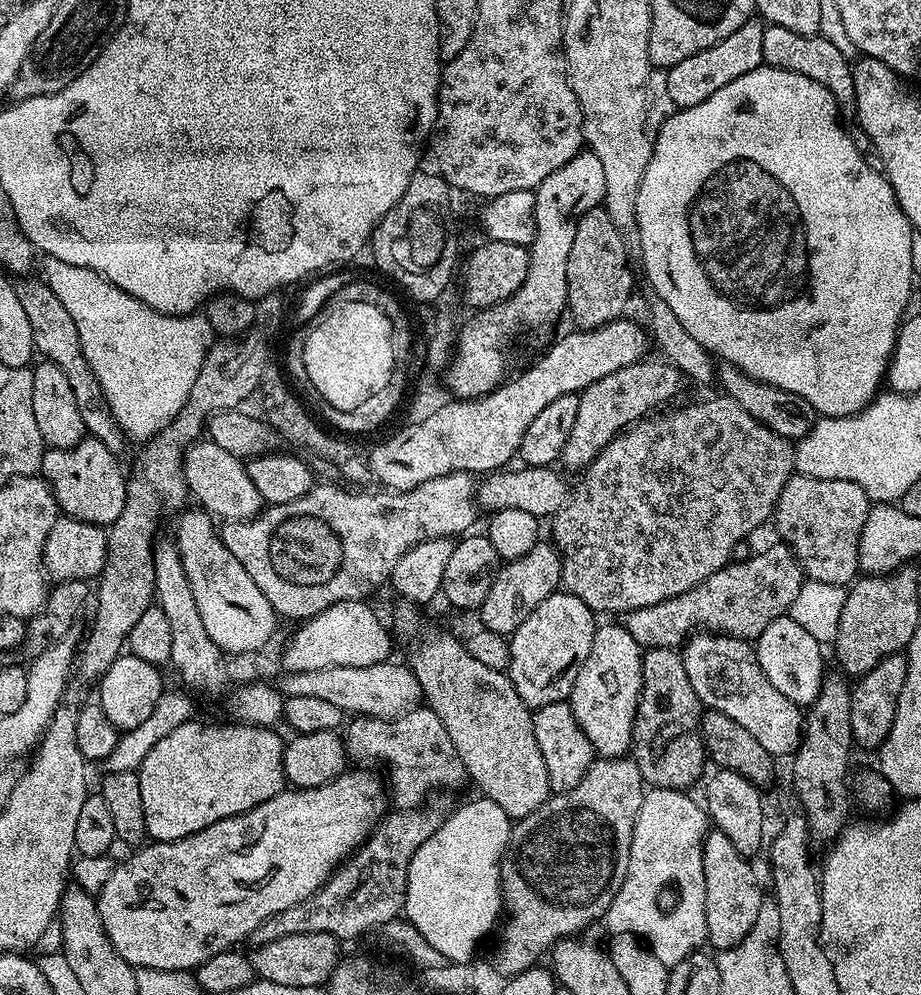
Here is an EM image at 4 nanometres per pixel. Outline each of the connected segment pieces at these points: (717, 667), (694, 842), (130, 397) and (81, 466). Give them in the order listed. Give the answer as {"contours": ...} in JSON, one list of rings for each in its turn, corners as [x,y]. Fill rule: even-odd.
{"contours":[[[[696,634],[683,645],[682,655],[686,666],[686,678],[690,678],[690,686],[694,686],[694,694],[698,694],[705,709],[721,711],[722,714],[734,719],[747,733],[755,737],[755,741],[763,749],[777,757],[781,758],[784,755],[787,757],[800,747],[805,713],[801,705],[790,702],[786,694],[778,694],[778,690],[770,686],[770,678],[766,678],[756,657],[756,649],[749,641],[719,634]]],[[[649,787],[642,798],[642,806],[638,806],[638,818],[634,818],[634,834],[630,842],[630,858],[628,859],[628,869],[626,870],[626,878],[622,882],[622,886],[618,890],[618,894],[614,894],[614,902],[610,902],[610,906],[606,910],[602,921],[603,927],[608,927],[607,935],[609,937],[618,934],[630,934],[631,936],[639,936],[641,940],[647,944],[648,948],[654,954],[654,958],[658,958],[658,962],[662,962],[662,966],[668,969],[678,966],[678,962],[682,962],[682,958],[686,958],[690,954],[701,951],[705,947],[708,938],[708,927],[706,926],[706,874],[702,874],[702,850],[704,849],[704,840],[708,837],[710,831],[710,817],[706,811],[705,805],[699,799],[691,800],[687,791],[678,788],[654,788]],[[671,884],[676,884],[676,905],[673,908],[664,908],[664,904],[660,899],[664,896],[664,891]]],[[[65,264],[62,271],[68,279],[64,288],[62,287],[64,304],[76,319],[76,325],[80,327],[82,354],[86,354],[90,370],[94,370],[94,378],[98,378],[102,386],[106,407],[112,411],[112,416],[129,441],[151,440],[163,428],[170,426],[182,406],[186,406],[186,398],[190,398],[190,388],[194,386],[206,354],[214,343],[214,333],[207,315],[165,314],[126,294],[126,290],[122,290],[117,284],[97,278],[98,273],[94,270]]],[[[85,438],[73,448],[48,448],[40,463],[39,475],[52,488],[56,507],[70,518],[110,526],[122,514],[128,482],[120,469],[121,457],[95,438]]]]}

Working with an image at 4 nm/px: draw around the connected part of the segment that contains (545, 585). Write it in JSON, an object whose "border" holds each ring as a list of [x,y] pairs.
{"border":[[[551,542],[536,544],[534,550],[530,550],[530,554],[507,561],[497,572],[490,586],[490,594],[486,594],[486,602],[482,602],[478,609],[479,623],[494,630],[494,634],[511,637],[512,632],[518,630],[518,626],[522,626],[522,622],[526,622],[526,618],[530,618],[530,614],[534,614],[534,610],[538,610],[538,606],[542,606],[542,602],[546,602],[546,598],[550,598],[550,594],[560,587],[560,554],[556,551],[556,545]]]}

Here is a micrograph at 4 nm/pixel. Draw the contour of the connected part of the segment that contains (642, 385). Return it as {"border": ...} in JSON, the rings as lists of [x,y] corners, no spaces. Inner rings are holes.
{"border":[[[645,358],[638,364],[622,366],[622,370],[614,370],[612,374],[606,374],[606,378],[598,378],[598,382],[586,386],[579,393],[578,414],[570,430],[570,438],[566,438],[566,446],[562,446],[562,464],[577,470],[587,468],[615,436],[655,413],[659,404],[674,399],[683,390],[686,385],[684,373],[663,359],[652,359]]]}

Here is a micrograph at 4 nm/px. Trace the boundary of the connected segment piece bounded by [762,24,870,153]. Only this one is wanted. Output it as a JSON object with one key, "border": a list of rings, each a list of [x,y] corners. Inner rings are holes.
{"border":[[[768,24],[762,34],[762,58],[764,59],[764,64],[769,68],[794,70],[794,74],[806,74],[806,78],[818,82],[818,86],[826,86],[826,90],[830,90],[830,94],[834,98],[836,110],[841,121],[847,125],[848,139],[854,142],[854,146],[860,152],[867,153],[869,151],[870,141],[868,133],[862,131],[860,125],[856,123],[856,87],[852,77],[853,65],[838,51],[838,46],[826,42],[826,38],[822,35],[807,36],[806,34],[794,34],[794,30],[785,30],[783,26]]]}

